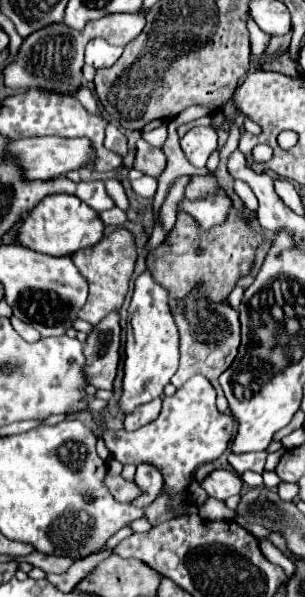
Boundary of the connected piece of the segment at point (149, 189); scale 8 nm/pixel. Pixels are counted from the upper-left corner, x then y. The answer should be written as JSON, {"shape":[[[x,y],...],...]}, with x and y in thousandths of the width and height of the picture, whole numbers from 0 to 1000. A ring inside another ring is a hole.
{"shape":[[[469,295],[456,300],[443,300],[433,303],[436,303],[430,305],[433,313],[446,313],[449,310],[446,303],[459,303],[459,327],[466,323],[466,330],[475,332],[505,330],[518,312],[515,300],[489,295]]]}

